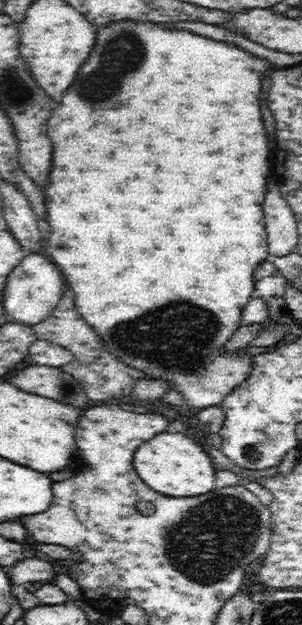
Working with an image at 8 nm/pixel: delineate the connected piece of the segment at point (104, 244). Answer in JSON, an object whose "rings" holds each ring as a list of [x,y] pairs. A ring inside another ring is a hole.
{"rings":[[[124,19],[119,23],[109,23],[107,27],[99,27],[97,31],[97,41],[95,47],[87,59],[87,63],[79,69],[77,79],[71,83],[71,87],[67,89],[67,93],[63,95],[59,109],[53,111],[53,115],[49,117],[49,137],[53,139],[53,169],[51,169],[51,181],[49,187],[45,189],[45,205],[47,205],[47,221],[51,225],[51,235],[49,235],[49,243],[47,243],[47,253],[49,257],[59,265],[59,269],[63,271],[63,275],[67,277],[69,287],[75,291],[75,305],[81,317],[87,321],[91,328],[99,334],[101,344],[107,348],[107,351],[115,354],[115,357],[125,362],[127,365],[141,371],[143,377],[161,378],[169,385],[173,385],[171,390],[177,390],[184,395],[182,408],[184,411],[196,412],[196,409],[206,409],[209,406],[220,405],[226,395],[235,389],[247,376],[252,368],[252,357],[257,355],[263,349],[252,347],[246,350],[246,354],[235,354],[237,351],[226,351],[224,347],[234,334],[234,331],[240,326],[242,311],[245,309],[247,302],[252,298],[255,291],[254,269],[259,263],[270,258],[268,253],[268,235],[263,223],[263,195],[267,191],[267,173],[269,173],[269,151],[267,151],[267,135],[263,129],[263,119],[261,119],[261,111],[259,111],[259,95],[261,95],[262,76],[265,71],[271,67],[271,62],[253,53],[245,51],[243,48],[235,44],[216,41],[203,35],[198,35],[183,29],[163,27],[159,23],[139,23],[139,21],[129,21]]]}

